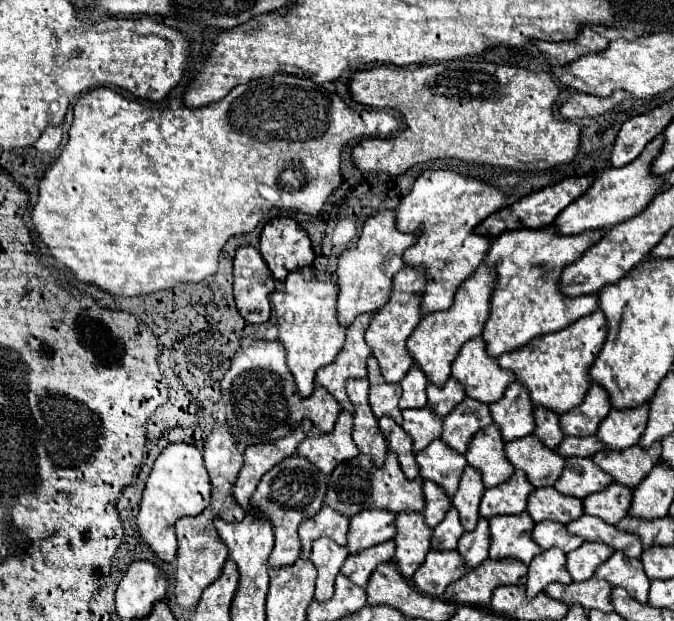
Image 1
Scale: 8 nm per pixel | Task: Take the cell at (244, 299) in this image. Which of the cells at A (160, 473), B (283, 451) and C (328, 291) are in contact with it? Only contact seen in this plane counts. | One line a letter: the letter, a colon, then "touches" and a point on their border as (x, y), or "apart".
A: apart
B: apart
C: touches (269, 298)

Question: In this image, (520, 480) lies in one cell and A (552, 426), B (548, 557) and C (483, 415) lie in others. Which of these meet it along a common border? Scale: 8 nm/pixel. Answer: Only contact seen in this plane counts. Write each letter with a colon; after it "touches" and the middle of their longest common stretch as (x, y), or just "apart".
A: apart
B: apart
C: apart

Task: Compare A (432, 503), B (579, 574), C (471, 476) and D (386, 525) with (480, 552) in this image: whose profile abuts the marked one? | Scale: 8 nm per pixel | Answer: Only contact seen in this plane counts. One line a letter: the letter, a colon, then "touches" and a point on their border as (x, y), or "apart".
A: apart
B: apart
C: touches (474, 527)
D: apart

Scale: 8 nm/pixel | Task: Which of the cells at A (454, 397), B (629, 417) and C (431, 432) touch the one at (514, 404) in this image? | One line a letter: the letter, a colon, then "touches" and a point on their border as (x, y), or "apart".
A: apart
B: apart
C: apart

